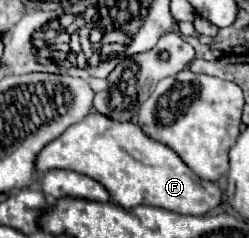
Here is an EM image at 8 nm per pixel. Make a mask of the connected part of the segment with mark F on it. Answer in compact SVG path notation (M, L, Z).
M99 113L71 125L39 153L37 171L45 173L49 169L69 169L99 181L123 209L151 205L181 215L205 215L221 203L217 183L199 179L171 149L161 151L161 143L143 135L139 125L119 123Z

